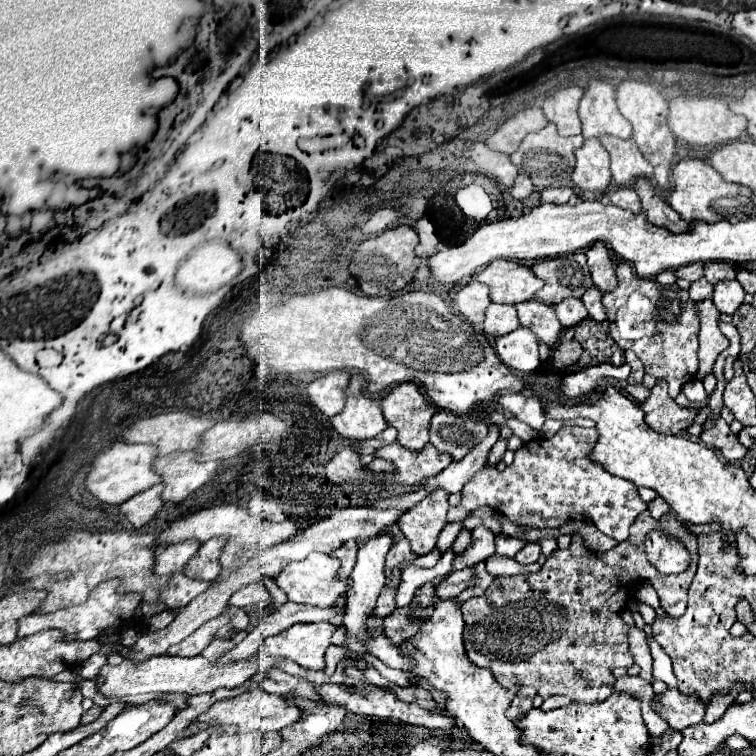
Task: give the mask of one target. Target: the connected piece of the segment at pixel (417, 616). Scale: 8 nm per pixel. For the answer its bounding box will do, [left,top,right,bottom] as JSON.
[383,606,429,644]

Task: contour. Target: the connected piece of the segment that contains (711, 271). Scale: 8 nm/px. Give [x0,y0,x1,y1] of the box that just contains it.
[703,264,735,284]

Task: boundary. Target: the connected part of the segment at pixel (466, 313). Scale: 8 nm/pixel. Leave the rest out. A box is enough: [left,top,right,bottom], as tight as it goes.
[453,280,491,324]

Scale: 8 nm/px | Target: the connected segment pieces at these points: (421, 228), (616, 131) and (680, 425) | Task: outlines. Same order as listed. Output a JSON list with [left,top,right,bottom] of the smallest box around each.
[[415,218,437,260],[579,80,631,138],[639,380,697,434]]

